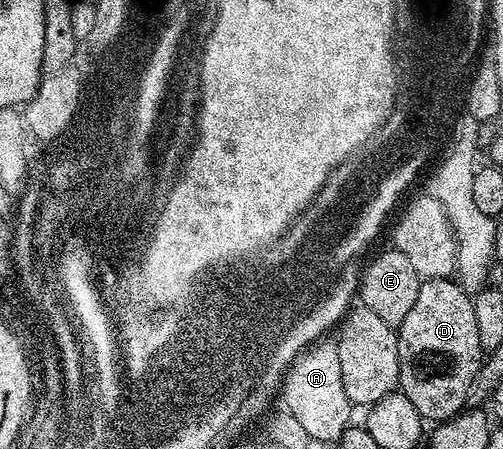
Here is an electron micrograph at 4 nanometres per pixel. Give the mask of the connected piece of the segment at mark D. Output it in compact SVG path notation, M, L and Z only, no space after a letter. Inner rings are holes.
M425 278L421 281L420 287L418 288L418 297L415 298L414 304L410 307L410 312L406 312L406 320L402 320L399 324L398 360L400 361L400 384L398 390L399 393L408 397L410 404L414 404L414 408L418 408L421 418L427 420L429 423L439 424L449 418L453 418L455 414L459 414L465 409L466 403L469 401L468 393L480 371L482 351L480 341L478 340L478 323L474 316L474 304L472 300L473 295L465 290L459 281L453 280L452 278Z

